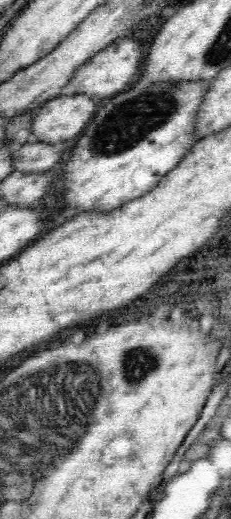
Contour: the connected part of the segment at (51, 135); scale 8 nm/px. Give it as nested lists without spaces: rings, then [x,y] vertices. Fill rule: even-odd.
[[[66,92],[33,114],[31,139],[46,145],[71,143],[86,128],[99,106],[85,94]]]

